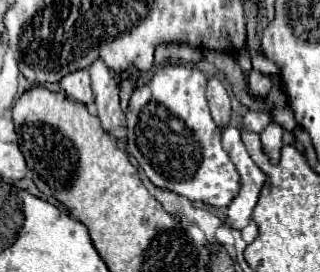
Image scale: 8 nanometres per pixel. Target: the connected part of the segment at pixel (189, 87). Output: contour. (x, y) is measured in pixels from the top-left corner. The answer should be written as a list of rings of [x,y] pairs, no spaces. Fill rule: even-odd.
[[[190,65],[160,67],[146,85],[136,87],[132,91],[126,121],[128,121],[126,149],[158,189],[174,191],[186,197],[188,201],[200,201],[216,209],[228,207],[232,199],[240,193],[240,173],[236,171],[228,153],[222,149],[220,143],[222,131],[214,123],[206,103],[206,77],[196,67]]]

